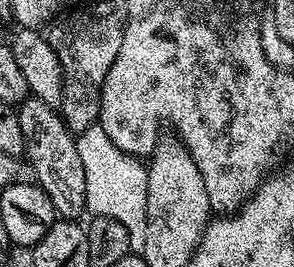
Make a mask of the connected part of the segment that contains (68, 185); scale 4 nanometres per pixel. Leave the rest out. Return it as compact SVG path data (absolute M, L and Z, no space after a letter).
M27 98L17 105L18 117L20 118L20 130L24 130L24 156L30 161L34 171L34 179L39 188L43 188L48 198L52 198L55 215L59 219L77 221L81 215L85 215L87 195L84 187L84 166L80 163L80 150L75 133L70 131L69 126L62 121L61 115L56 111L55 105L45 104L43 100Z

